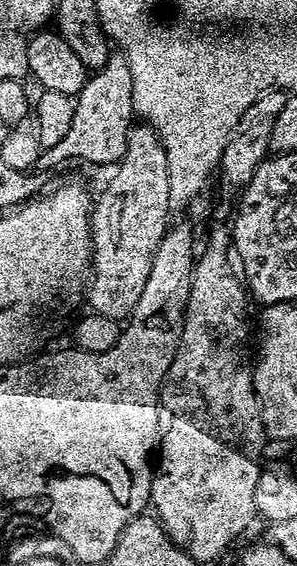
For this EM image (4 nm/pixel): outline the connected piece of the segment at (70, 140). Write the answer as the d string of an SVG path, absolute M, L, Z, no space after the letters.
M112 53L106 65L94 72L79 90L69 133L42 152L42 162L63 163L66 159L80 159L83 163L96 163L99 167L118 165L127 152L127 134L131 132L136 118L132 89L133 77L129 73L127 58L121 53Z

